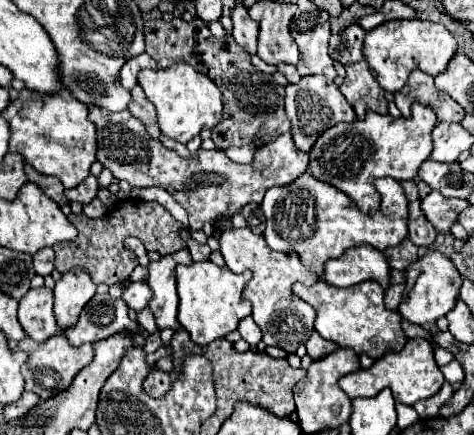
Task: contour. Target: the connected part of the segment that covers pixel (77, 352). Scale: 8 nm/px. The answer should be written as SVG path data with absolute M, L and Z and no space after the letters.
M56 333L54 337L50 337L44 343L38 343L38 341L30 339L30 337L24 337L18 343L18 347L28 353L28 361L22 365L26 391L32 391L32 393L40 395L42 399L50 399L50 397L62 393L64 389L68 389L70 383L74 381L76 373L80 369L84 369L86 365L90 365L92 359L94 359L94 345L92 343L84 343L80 347L72 347L62 333Z

